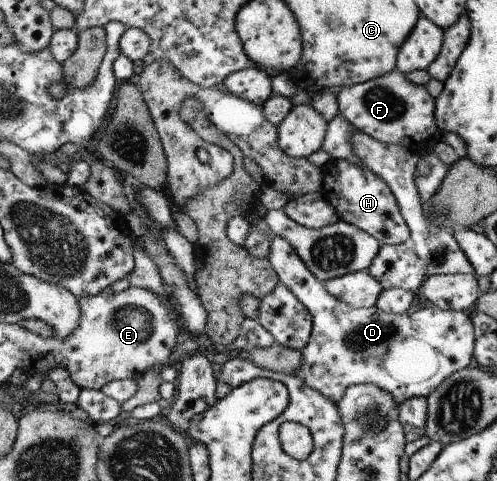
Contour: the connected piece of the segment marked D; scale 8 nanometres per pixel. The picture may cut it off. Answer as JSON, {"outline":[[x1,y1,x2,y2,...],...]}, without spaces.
{"outline":[[274,237,268,259,278,274,278,280,306,305,313,317,310,342,301,350,303,364,297,370,297,376,323,396,331,398,334,403,339,402,343,398,343,392,353,384,375,384,377,388,389,392,399,405,415,396,427,398,454,372,471,364,477,337,474,335,473,320,465,312,425,308,413,314,387,314,376,306,351,308,327,292,326,285,307,268,306,264,303,264,295,248,285,238]]}

